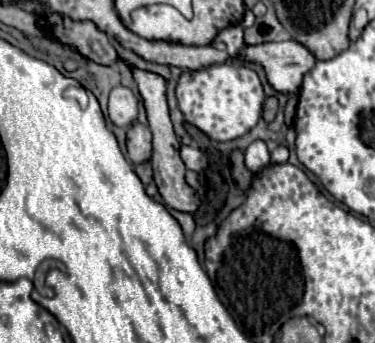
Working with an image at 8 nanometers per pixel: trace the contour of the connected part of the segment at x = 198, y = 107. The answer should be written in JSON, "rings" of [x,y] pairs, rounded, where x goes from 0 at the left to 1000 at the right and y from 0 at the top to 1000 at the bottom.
{"rings":[[[613,181],[571,187],[517,210],[496,204],[485,210],[469,251],[469,292],[491,350],[533,373],[565,408],[587,414],[624,408],[667,385],[693,350],[704,286],[709,280],[688,216],[661,192],[624,192]]]}

